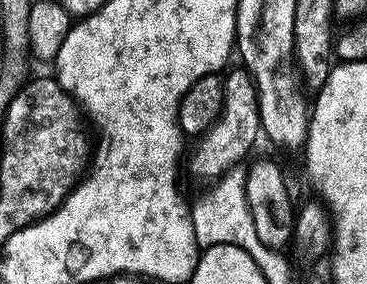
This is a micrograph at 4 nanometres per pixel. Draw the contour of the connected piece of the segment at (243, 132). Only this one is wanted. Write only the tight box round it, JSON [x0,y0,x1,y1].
[192,68,261,178]

